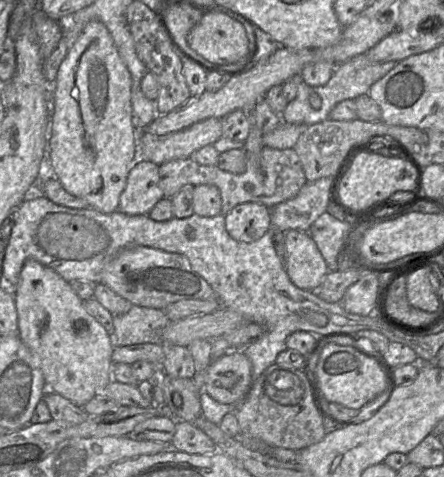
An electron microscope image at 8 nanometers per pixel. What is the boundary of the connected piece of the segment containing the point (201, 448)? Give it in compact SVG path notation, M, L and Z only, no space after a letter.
M184 420L176 421L171 444L173 449L188 454L210 455L218 452L214 442L203 431Z

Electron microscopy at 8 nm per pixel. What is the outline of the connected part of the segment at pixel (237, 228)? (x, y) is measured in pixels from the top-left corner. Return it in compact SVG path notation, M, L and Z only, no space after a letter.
M261 203L238 204L225 217L225 227L229 235L246 243L259 240L271 226L272 210Z

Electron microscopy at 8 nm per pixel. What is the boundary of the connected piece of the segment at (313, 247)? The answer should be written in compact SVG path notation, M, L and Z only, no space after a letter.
M285 232L286 272L300 289L317 291L328 274L328 266L309 232Z

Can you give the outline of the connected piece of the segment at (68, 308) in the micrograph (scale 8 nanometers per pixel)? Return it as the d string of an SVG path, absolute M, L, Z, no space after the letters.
M36 260L24 262L14 300L18 336L35 356L47 387L82 408L113 380L113 337L86 311L70 283Z

